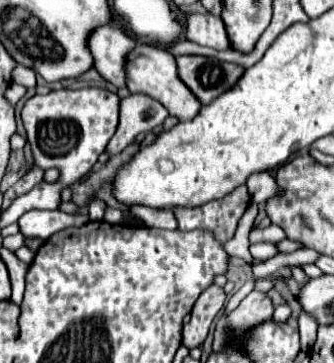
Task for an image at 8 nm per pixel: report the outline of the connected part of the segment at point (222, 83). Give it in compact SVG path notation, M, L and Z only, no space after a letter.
M176 55L176 67L182 83L196 95L202 105L208 105L226 89L234 87L244 69L236 63L226 63L202 55Z

